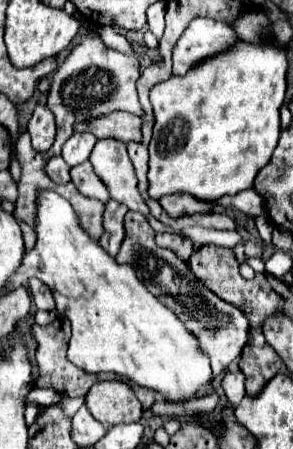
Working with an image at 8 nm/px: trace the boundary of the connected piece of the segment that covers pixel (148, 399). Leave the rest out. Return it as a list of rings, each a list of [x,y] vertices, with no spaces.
[[[133,384],[133,390],[135,390],[139,402],[143,404],[143,410],[151,410],[151,406],[153,406],[153,402],[155,402],[153,390],[145,390],[145,386],[141,388],[141,386],[135,386],[135,384]]]

